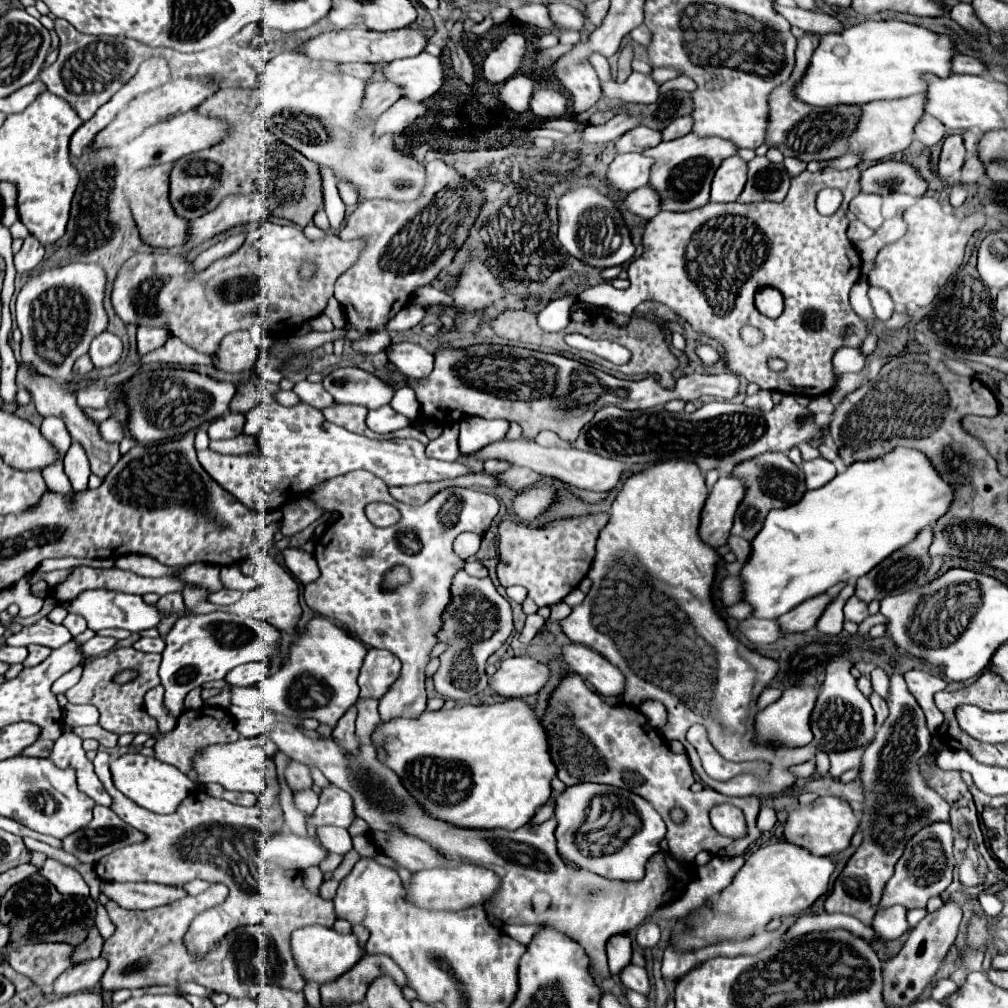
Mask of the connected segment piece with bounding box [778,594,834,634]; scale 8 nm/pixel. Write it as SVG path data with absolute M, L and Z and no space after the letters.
M820 594L820 596L808 598L806 602L802 602L800 606L796 606L788 614L780 616L778 622L780 622L780 626L784 626L784 630L788 630L788 634L810 630L810 628L816 626L816 622L820 620L820 616L824 614L824 610L828 608L828 604L832 600L834 598L828 596L828 594Z

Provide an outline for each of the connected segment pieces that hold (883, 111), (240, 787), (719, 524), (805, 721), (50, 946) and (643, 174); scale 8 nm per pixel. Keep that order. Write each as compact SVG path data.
M914 94L908 98L898 100L874 100L864 104L864 118L860 120L860 126L856 128L856 134L852 136L852 150L864 156L866 162L878 162L884 160L896 152L902 152L910 146L914 126L920 122L924 114L924 98L926 94Z
M258 736L258 738L240 738L232 744L208 746L204 752L200 752L194 758L194 770L198 774L198 782L200 784L218 782L228 790L254 792L256 796L260 796L264 790L264 762L268 758L262 750L262 744L264 744L264 738Z
M736 476L718 478L702 510L700 538L706 544L718 548L728 542L734 514L740 502L744 500L744 494L746 494L746 482L742 478Z
M796 684L792 688L786 688L782 698L764 708L756 716L756 742L760 744L784 744L784 746L806 746L812 742L814 734L810 730L810 714L814 710L818 698L818 690L814 686L802 686Z
M46 942L46 944L26 944L26 946L20 946L20 948L6 946L6 950L8 950L10 964L14 964L22 974L32 978L40 986L44 986L46 992L50 992L56 974L62 974L66 968L72 966L72 954L74 954L76 946L66 944L66 942L60 942L60 944L58 942Z
M618 154L608 168L608 180L620 192L632 192L646 186L650 180L650 168L654 160L644 154Z

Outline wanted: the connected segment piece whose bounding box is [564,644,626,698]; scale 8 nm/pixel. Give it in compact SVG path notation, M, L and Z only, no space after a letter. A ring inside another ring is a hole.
M568 644L564 648L564 662L586 682L590 682L598 694L602 696L622 696L626 690L626 678L624 674L610 664L604 656L598 652L580 646L580 644Z

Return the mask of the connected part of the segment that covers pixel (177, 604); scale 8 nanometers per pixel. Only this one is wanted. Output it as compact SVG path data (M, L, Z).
M168 594L168 596L162 596L162 598L158 600L158 610L160 610L160 614L164 616L164 620L156 626L156 630L160 632L162 638L170 632L170 628L174 626L174 622L176 622L180 616L188 614L188 610L186 610L184 600L182 600L180 594Z

